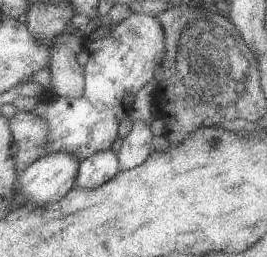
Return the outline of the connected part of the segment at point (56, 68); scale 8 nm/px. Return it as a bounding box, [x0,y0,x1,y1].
[51,33,85,99]

